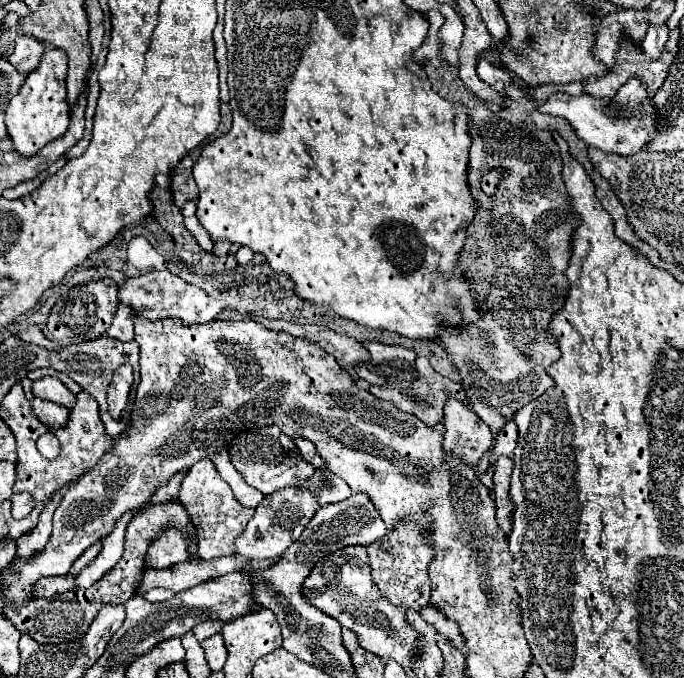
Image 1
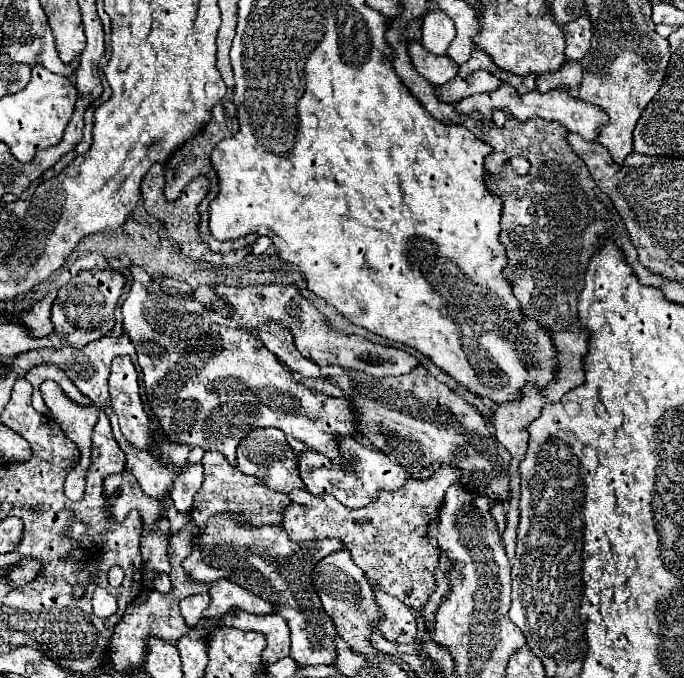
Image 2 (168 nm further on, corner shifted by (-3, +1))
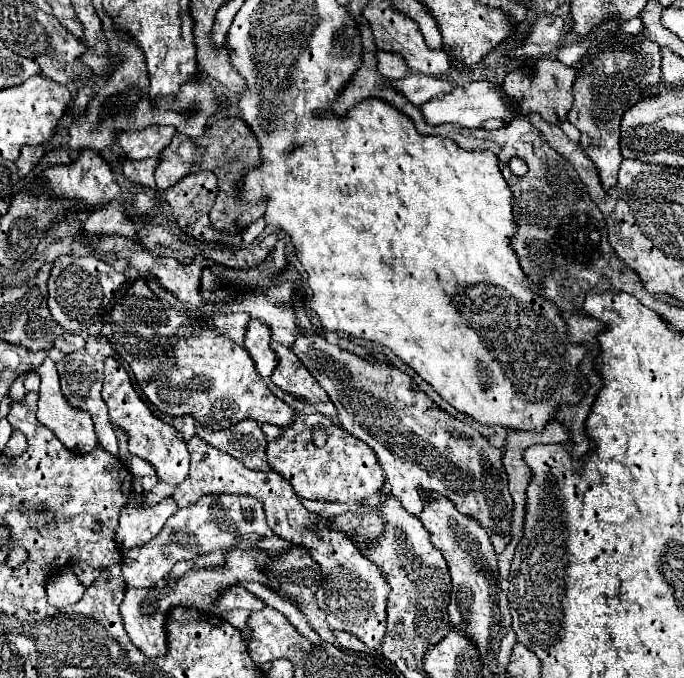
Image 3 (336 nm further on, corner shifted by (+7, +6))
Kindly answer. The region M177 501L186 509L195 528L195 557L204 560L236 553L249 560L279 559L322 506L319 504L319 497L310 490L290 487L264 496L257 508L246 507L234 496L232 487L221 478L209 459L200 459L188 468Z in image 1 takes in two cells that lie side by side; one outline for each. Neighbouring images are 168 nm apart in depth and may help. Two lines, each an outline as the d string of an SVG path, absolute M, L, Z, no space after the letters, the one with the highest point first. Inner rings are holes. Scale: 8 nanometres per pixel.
M200 459L188 468L186 478L178 493L178 503L183 505L195 528L197 552L200 559L215 559L236 554L235 540L243 534L247 523L253 518L255 508L246 507L234 496L232 487L221 478L209 459Z
M290 487L274 491L263 497L255 508L253 518L247 523L238 539L235 540L236 553L247 559L279 559L284 551L297 539L321 509L319 497L310 490Z

